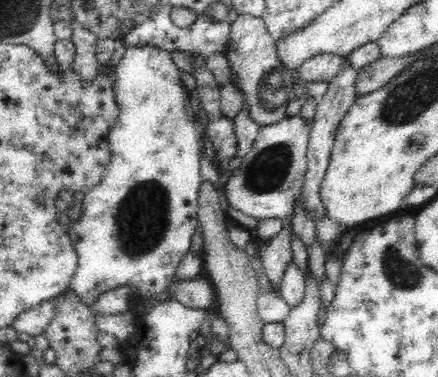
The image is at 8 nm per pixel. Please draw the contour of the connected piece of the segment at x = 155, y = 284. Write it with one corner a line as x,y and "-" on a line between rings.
153,45
127,46
123,58
115,67
115,84
113,84
113,87
115,87
115,103
119,105
119,116
117,116
117,120
115,120
113,126
111,126
111,132
109,132
111,160
109,160
105,172
103,172
101,182
95,188
85,190
82,200
83,214
79,216
79,220
69,221
64,219
67,233
69,233
78,255
78,268
73,274
69,290
80,297
83,304
89,306
95,303
95,300
101,294
119,287
135,288
137,298
134,303
139,304
143,303
145,298
153,298
168,290
175,280
175,272
179,268
179,264
187,256
189,246
193,242
195,228
198,227
198,196
201,182
203,182
203,178
199,175
199,167
201,166
201,147
204,143
199,135
200,132
197,131
198,128
195,127
196,113
195,109
191,107
192,95
181,79
181,71
173,62
172,52

